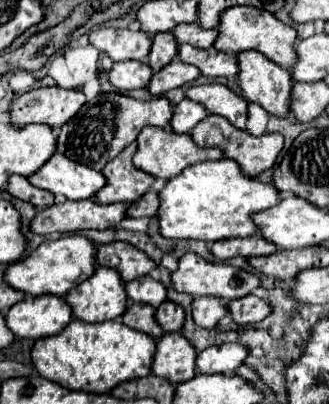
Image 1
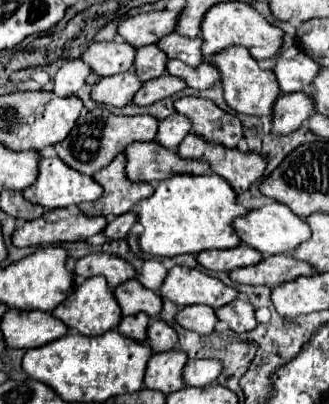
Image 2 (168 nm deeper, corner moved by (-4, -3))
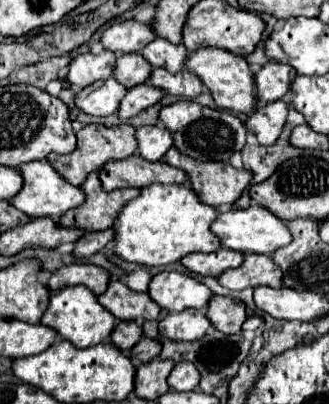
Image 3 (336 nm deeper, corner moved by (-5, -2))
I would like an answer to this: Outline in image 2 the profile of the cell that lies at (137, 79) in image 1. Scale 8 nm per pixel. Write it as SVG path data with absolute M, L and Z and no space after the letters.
M128 70L128 72L116 74L116 76L100 78L98 84L92 88L90 98L96 104L122 108L132 100L138 86L142 86L142 82L136 80L136 74L132 74L132 70Z

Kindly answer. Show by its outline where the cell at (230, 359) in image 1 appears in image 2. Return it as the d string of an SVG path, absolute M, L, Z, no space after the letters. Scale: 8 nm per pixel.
M188 360L184 366L184 386L208 386L220 376L220 362Z

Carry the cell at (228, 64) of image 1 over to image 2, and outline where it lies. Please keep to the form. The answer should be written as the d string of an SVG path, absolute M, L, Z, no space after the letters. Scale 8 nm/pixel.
M168 60L166 74L184 80L186 86L196 88L196 90L212 88L220 80L220 74L216 74L216 70L212 70L212 66L208 66L208 62L202 62L196 68L190 68L190 66L184 66L184 62Z

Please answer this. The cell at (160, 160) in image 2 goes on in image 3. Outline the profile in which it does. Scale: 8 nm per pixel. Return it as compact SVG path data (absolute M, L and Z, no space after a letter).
M133 155L121 161L109 161L99 171L99 179L107 191L123 187L145 187L151 183L189 183L183 169L165 165L165 161L141 161Z

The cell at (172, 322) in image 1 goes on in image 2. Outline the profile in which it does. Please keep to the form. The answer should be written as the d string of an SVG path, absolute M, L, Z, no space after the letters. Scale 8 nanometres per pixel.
M154 318L154 320L150 320L150 326L148 326L146 344L152 348L154 354L172 350L176 346L176 332L166 322Z

